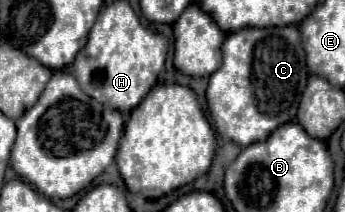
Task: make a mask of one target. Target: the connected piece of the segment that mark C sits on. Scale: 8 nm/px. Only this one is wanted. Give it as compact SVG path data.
M292 25L268 29L246 27L226 37L222 55L222 67L210 75L206 89L208 109L216 131L242 147L266 141L276 127L296 117L306 87L306 55L300 45L298 29Z

